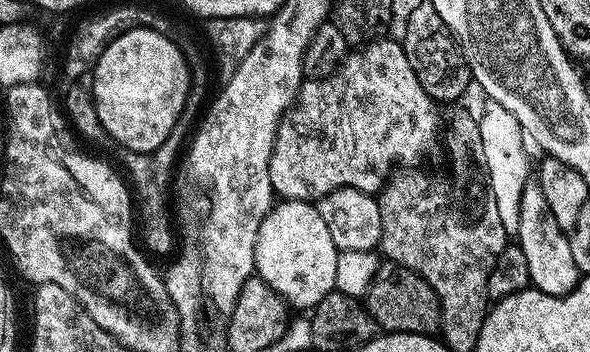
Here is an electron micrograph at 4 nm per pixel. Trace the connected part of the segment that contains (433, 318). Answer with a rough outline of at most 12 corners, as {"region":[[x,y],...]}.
{"region":[[382,262],[363,306],[382,332],[433,335],[441,299]]}

